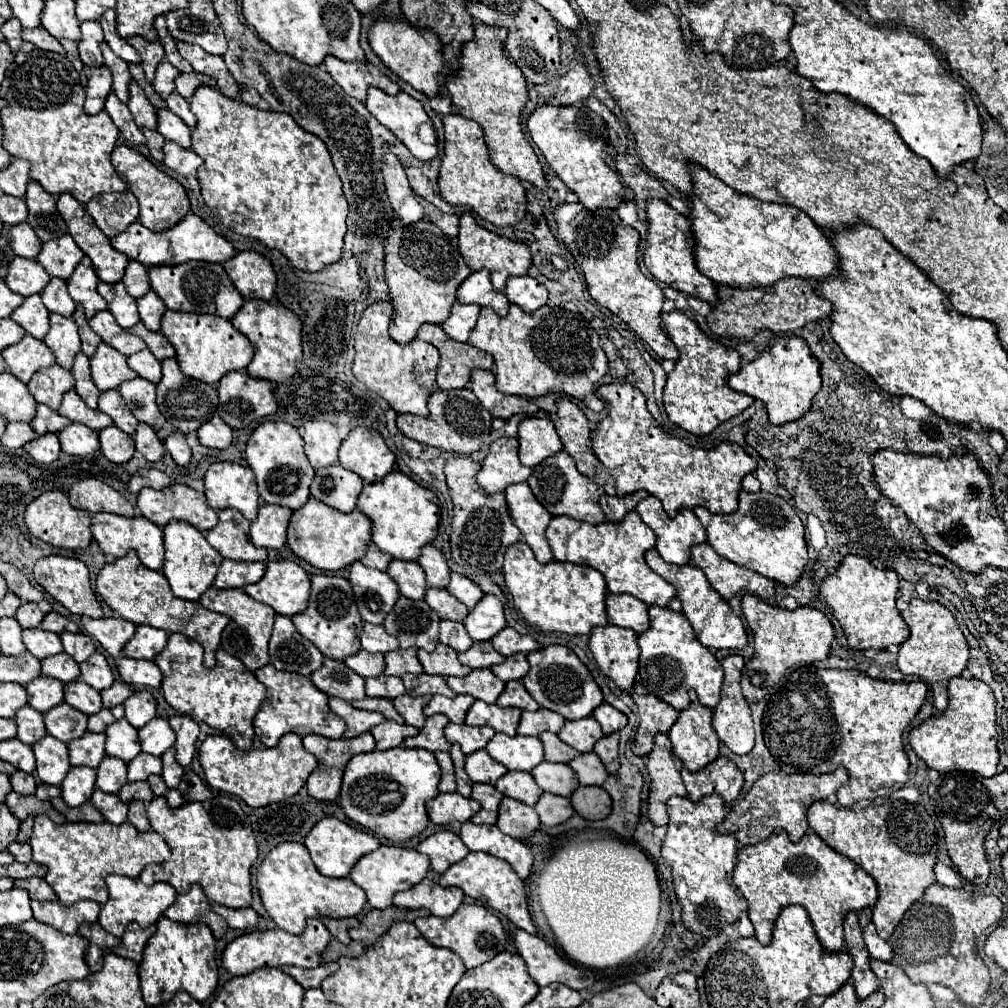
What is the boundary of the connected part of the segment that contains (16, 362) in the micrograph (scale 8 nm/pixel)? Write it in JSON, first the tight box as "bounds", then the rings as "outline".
{"bounds":[2,334,54,382],"outline":[[[26,334],[18,344],[8,346],[2,352],[2,358],[8,364],[8,370],[20,380],[28,382],[40,368],[48,368],[54,364],[54,354],[42,342]]]}

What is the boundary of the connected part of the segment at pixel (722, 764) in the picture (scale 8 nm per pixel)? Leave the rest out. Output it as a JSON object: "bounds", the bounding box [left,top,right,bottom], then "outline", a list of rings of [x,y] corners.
{"bounds":[682,756,744,802],"outline":[[[718,756],[712,764],[704,766],[698,772],[690,772],[688,768],[684,768],[682,780],[692,802],[698,802],[708,794],[720,794],[724,802],[734,802],[742,790],[744,776],[730,758]]]}

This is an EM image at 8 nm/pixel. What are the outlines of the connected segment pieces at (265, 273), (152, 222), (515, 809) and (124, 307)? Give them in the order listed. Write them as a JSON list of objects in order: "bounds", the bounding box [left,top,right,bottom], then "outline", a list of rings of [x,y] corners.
[{"bounds":[222,252,276,300],"outline":[[[238,252],[234,258],[222,264],[242,298],[270,300],[276,288],[276,274],[268,258],[258,252]]]},{"bounds":[112,146,190,232],"outline":[[[118,146],[112,152],[112,166],[116,168],[118,176],[126,182],[128,190],[136,196],[140,216],[138,222],[146,226],[152,232],[162,232],[178,224],[188,212],[190,212],[190,202],[186,196],[186,190],[180,182],[158,170],[148,158],[144,158],[140,152],[128,148],[128,146]]]},{"bounds":[496,798,540,838],"outline":[[[504,798],[500,804],[496,826],[512,838],[524,838],[540,826],[540,820],[532,806],[516,802],[514,798]]]},{"bounds":[98,282,140,330],"outline":[[[98,282],[98,292],[108,302],[108,310],[116,318],[118,326],[122,326],[124,330],[128,330],[128,328],[132,328],[134,324],[140,322],[138,320],[136,300],[132,296],[128,296],[128,292],[126,292],[126,288],[124,288],[122,282],[118,282],[118,284]]]}]

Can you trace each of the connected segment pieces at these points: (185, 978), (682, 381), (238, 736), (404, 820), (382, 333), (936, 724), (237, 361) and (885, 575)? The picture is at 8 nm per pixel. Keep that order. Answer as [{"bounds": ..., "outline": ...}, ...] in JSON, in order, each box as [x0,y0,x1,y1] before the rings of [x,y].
[{"bounds":[138,918,218,1006],"outline":[[[160,918],[154,936],[144,946],[142,962],[138,968],[142,998],[148,1006],[158,1006],[168,1002],[178,990],[186,990],[194,1000],[204,1002],[212,996],[218,986],[218,966],[216,966],[216,940],[208,926],[202,922],[182,924],[168,918]]]},{"bounds":[660,310,754,436],"outline":[[[680,310],[662,312],[660,320],[662,320],[662,328],[666,330],[666,334],[680,352],[680,358],[676,360],[676,366],[668,374],[664,386],[664,410],[668,418],[680,428],[696,436],[706,436],[720,422],[734,418],[754,402],[752,396],[736,392],[728,386],[728,378],[740,370],[740,354],[708,338],[698,328],[698,324]]]},{"bounds":[154,634,266,750],"outline":[[[170,634],[166,648],[154,658],[154,662],[164,674],[160,690],[176,712],[188,714],[196,722],[218,728],[240,750],[248,750],[252,746],[252,720],[260,710],[262,700],[266,698],[266,688],[238,658],[219,648],[216,652],[216,665],[211,669],[204,668],[202,646],[184,634]]]},{"bounds":[340,748,440,842],"outline":[[[390,748],[390,750],[372,750],[366,754],[356,754],[342,778],[342,792],[340,792],[340,806],[344,814],[364,828],[376,832],[378,836],[388,838],[390,842],[406,842],[414,836],[418,836],[428,826],[428,812],[426,812],[426,800],[432,800],[438,796],[438,782],[440,782],[440,768],[432,752],[424,748]]]},{"bounds":[352,300,440,416],"outline":[[[388,300],[370,304],[358,322],[356,330],[356,356],[352,374],[358,382],[366,384],[368,390],[382,396],[398,414],[418,414],[428,416],[426,402],[436,386],[436,366],[440,360],[438,350],[420,340],[414,338],[408,344],[398,344],[388,334],[388,324],[392,320],[392,304]]]},{"bounds":[908,676,998,776],"outline":[[[962,676],[948,682],[948,708],[940,716],[932,716],[908,734],[912,750],[938,772],[978,772],[994,776],[998,770],[996,746],[996,700],[988,684],[982,680],[966,680]]]},{"bounds":[160,310,252,384],"outline":[[[166,310],[160,332],[174,346],[182,374],[206,384],[220,382],[220,378],[232,370],[246,370],[252,360],[252,346],[248,346],[248,338],[244,338],[244,334],[240,334],[230,320],[220,316]]]},{"bounds":[820,554,910,650],"outline":[[[848,554],[838,570],[824,578],[820,596],[832,608],[836,620],[842,624],[848,646],[854,650],[888,648],[890,644],[902,644],[910,630],[896,608],[898,574],[892,570],[878,570],[866,558]]]}]

